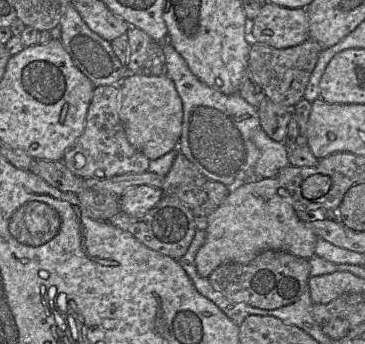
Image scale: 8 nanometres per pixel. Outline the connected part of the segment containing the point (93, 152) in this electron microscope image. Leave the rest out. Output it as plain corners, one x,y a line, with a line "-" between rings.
101,85
94,88
85,122
85,128
75,143
65,152
62,162
81,178
109,178
126,173
144,173
150,159
133,147
119,118
119,85

